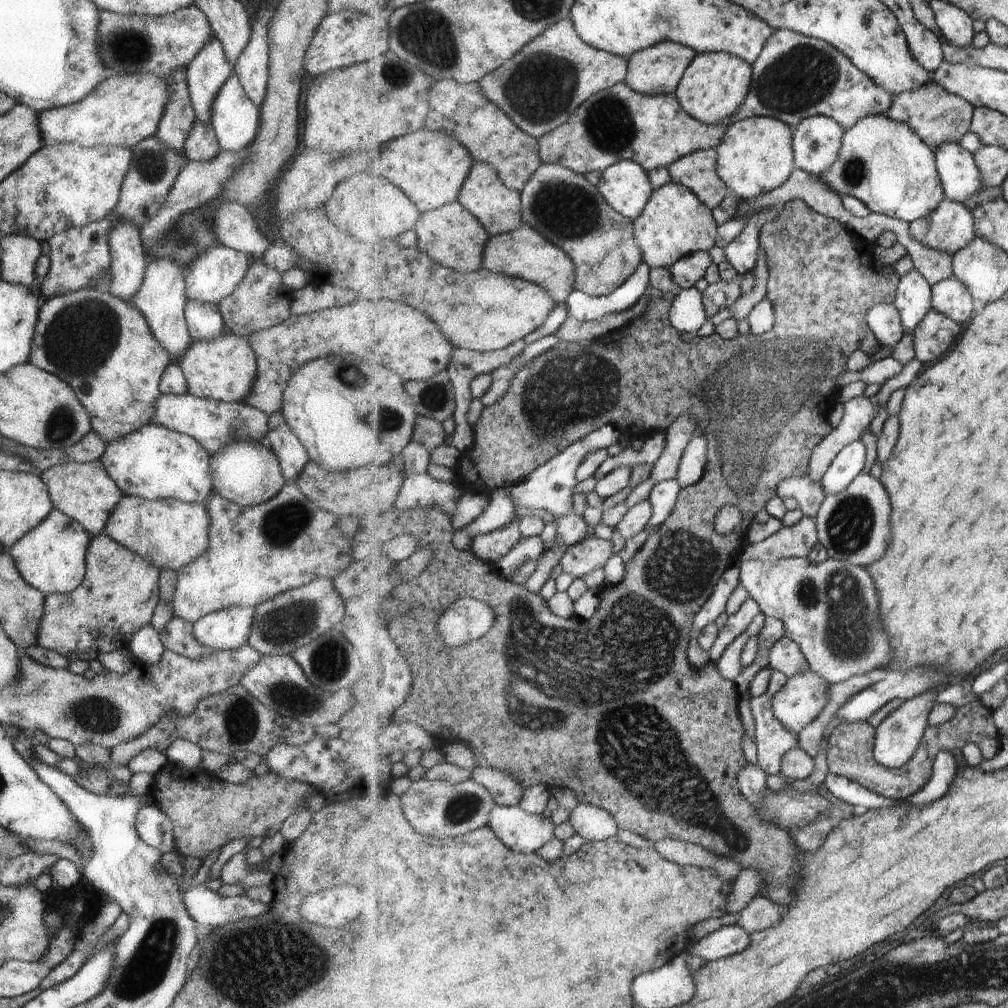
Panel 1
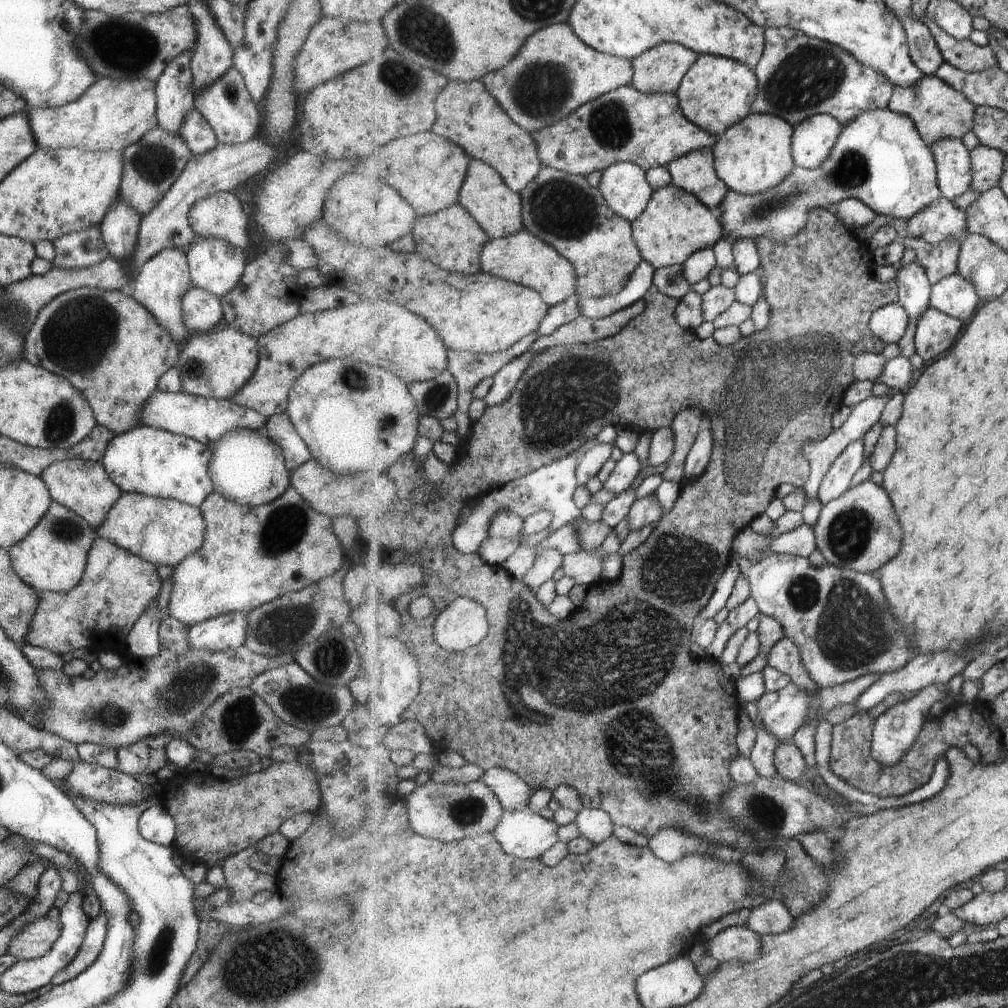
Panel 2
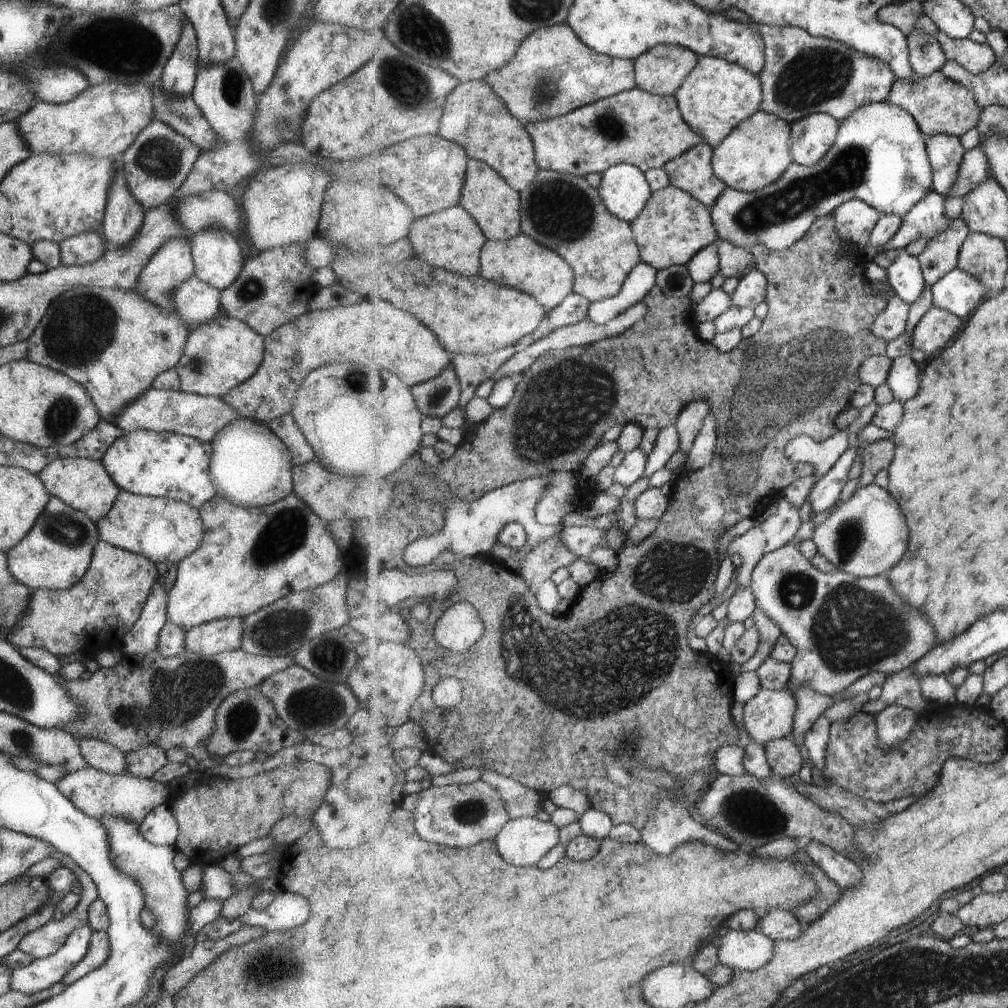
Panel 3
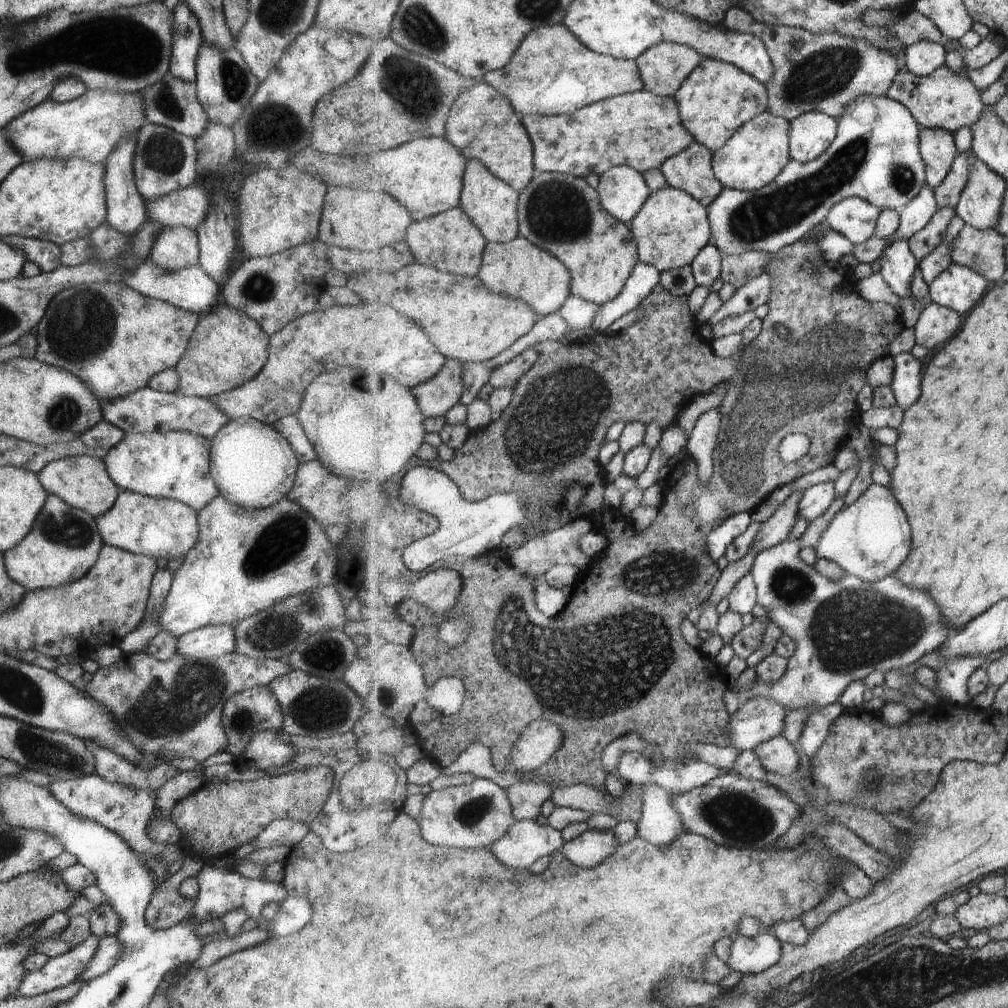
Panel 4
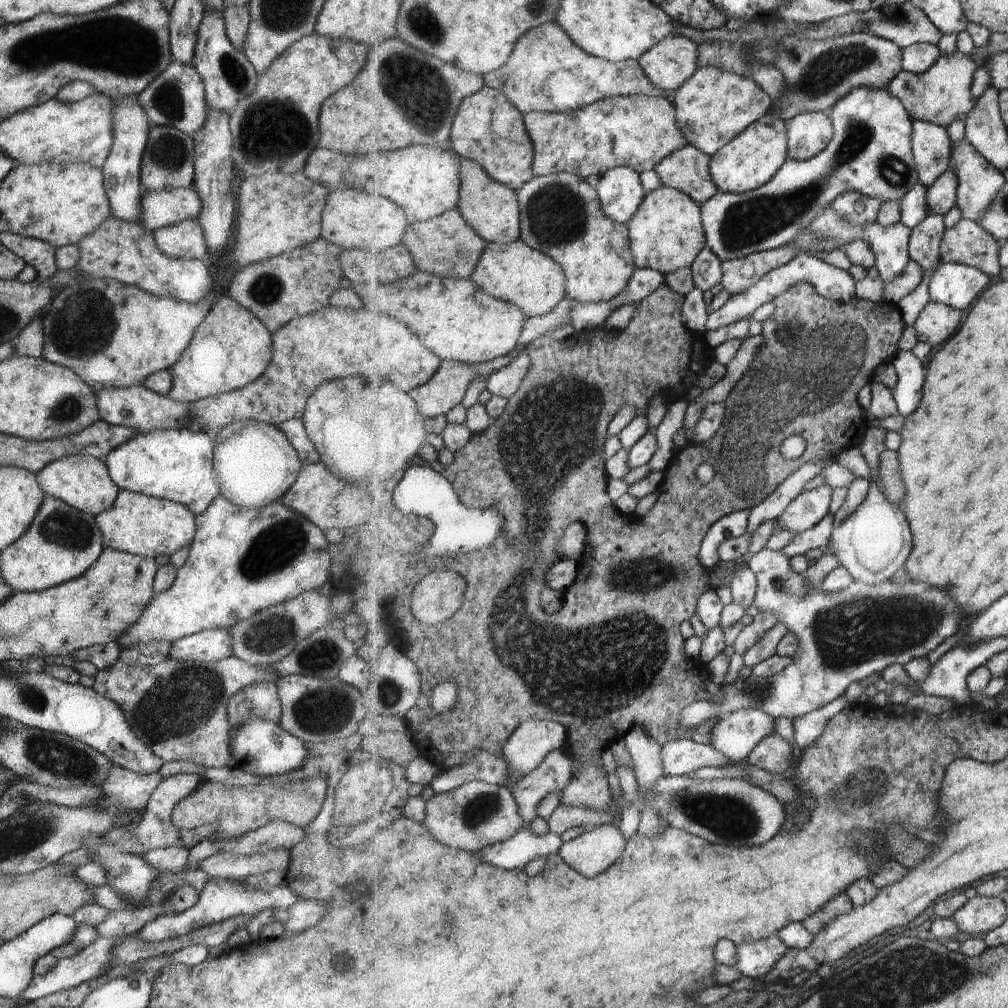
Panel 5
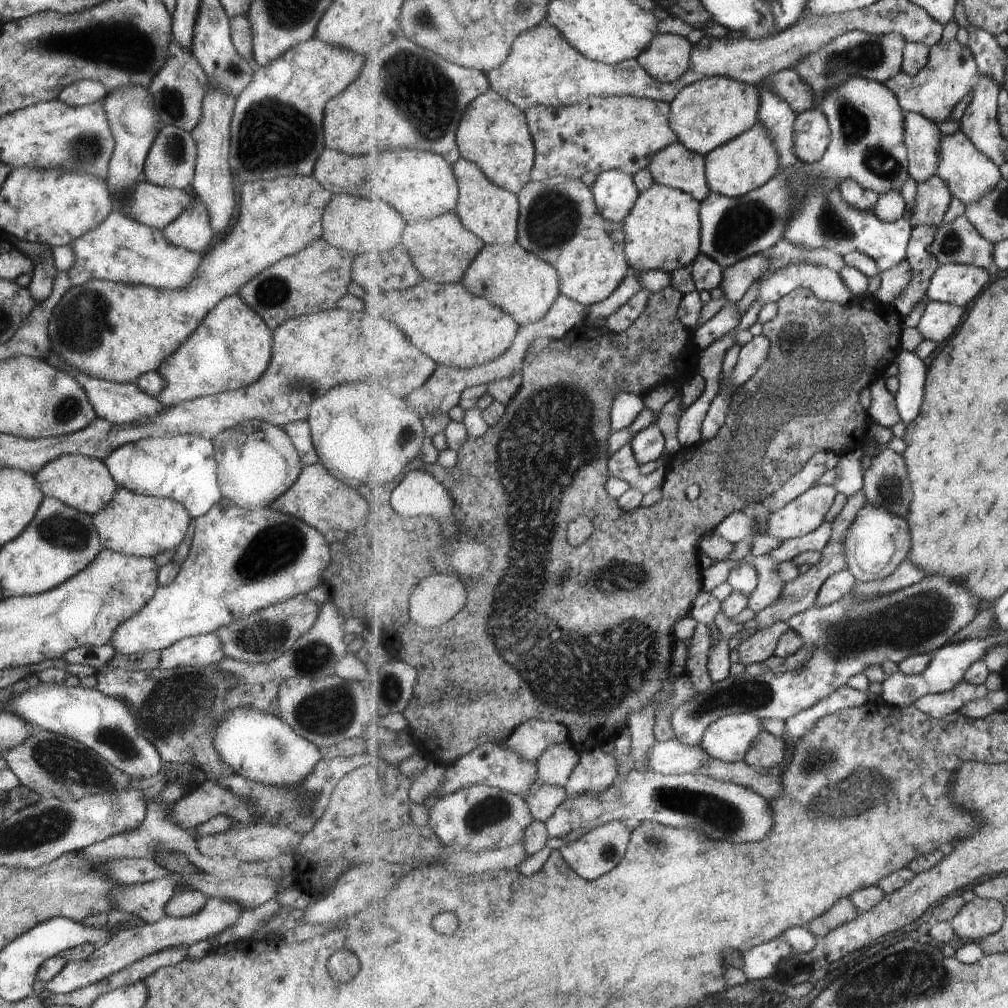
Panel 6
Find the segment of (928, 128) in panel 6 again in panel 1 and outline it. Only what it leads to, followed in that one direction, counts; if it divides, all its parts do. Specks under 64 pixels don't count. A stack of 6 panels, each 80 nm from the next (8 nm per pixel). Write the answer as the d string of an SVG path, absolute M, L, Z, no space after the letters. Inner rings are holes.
M945 144L936 148L935 152L941 184L944 185L947 199L966 203L980 190L987 188L984 173L981 172L976 157L961 144Z

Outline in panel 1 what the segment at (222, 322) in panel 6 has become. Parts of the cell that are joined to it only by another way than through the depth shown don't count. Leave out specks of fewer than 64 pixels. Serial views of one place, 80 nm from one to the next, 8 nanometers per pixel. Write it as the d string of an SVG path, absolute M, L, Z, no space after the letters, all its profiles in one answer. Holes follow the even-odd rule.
M228 331L214 339L192 341L180 356L178 368L182 371L189 395L233 403L242 401L255 381L256 359L253 350L246 339Z

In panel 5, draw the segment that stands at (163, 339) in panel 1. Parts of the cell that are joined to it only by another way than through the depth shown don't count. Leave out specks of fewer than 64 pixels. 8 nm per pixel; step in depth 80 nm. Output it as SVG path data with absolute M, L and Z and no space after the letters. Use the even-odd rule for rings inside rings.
M185 219L151 232L158 251L172 259L202 259L208 250L197 219Z

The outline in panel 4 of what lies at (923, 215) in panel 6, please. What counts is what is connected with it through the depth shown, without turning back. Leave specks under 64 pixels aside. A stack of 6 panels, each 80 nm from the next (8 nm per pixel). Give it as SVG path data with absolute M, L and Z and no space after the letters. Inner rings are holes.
M968 152L960 153L955 162L952 162L950 173L945 177L944 182L934 190L941 209L956 207L959 204L973 163L974 157Z

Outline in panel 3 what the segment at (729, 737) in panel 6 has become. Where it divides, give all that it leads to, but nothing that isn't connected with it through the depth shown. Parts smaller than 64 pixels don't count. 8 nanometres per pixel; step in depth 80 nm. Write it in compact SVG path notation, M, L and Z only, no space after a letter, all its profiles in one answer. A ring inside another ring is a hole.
M762 688L755 698L744 704L742 724L750 735L750 742L764 745L775 739L791 737L797 707L797 698L789 691Z

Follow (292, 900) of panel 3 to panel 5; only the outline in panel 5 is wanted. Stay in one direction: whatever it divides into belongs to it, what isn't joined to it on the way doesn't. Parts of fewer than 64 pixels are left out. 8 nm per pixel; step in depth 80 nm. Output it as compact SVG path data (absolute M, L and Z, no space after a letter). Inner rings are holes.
M299 899L289 906L288 917L283 922L284 931L299 933L312 927L326 913L328 908L319 899Z

